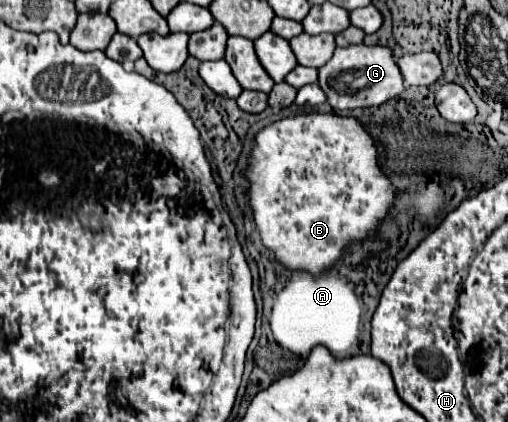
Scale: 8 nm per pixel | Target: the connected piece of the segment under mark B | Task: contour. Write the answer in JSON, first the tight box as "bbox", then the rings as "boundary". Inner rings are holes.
{"bbox":[249,113,395,273],"boundary":[[[309,113],[281,119],[267,125],[255,137],[255,147],[249,165],[249,201],[255,211],[255,223],[263,245],[271,249],[279,263],[289,269],[303,269],[321,273],[329,269],[345,251],[349,243],[363,241],[375,235],[381,219],[395,203],[391,181],[377,165],[377,149],[371,135],[353,117],[339,117],[333,113]]]}

